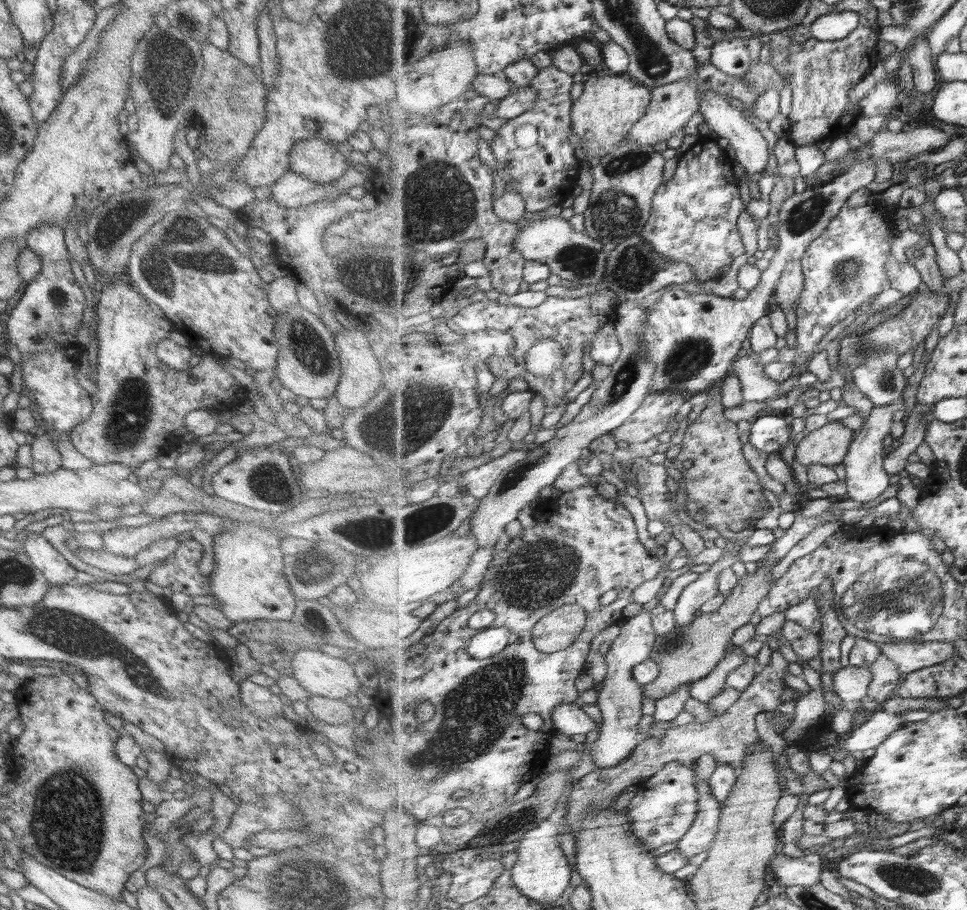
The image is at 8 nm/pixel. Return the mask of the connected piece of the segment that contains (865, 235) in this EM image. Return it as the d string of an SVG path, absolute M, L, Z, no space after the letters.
M868 200L866 203L864 203L863 205L857 205L857 206L849 206L849 204L845 204L845 206L843 206L843 208L840 210L840 213L833 218L833 220L831 221L831 224L825 229L825 232L823 232L823 234L819 237L816 238L815 240L812 240L812 243L810 244L810 247L807 249L807 252L805 253L805 256L803 256L801 263L802 263L802 267L804 270L804 289L803 292L801 293L801 296L799 297L798 300L798 308L797 308L797 314L798 314L798 325L796 326L796 337L797 337L797 352L796 352L796 359L794 360L794 368L803 368L803 366L805 366L805 362L807 362L807 360L809 360L809 358L811 358L811 356L813 356L813 354L815 354L815 348L817 348L817 344L821 344L821 340L823 340L823 336L825 336L825 334L829 334L829 332L831 332L831 328L833 328L833 326L837 326L837 324L839 324L839 322L843 322L843 320L845 320L845 318L849 318L849 316L851 316L851 314L853 314L853 312L855 312L855 310L857 310L857 308L859 308L859 306L863 306L863 304L865 304L865 302L867 302L867 300L871 300L871 298L873 298L873 296L875 296L875 294L879 294L879 293L883 293L884 290L881 290L881 288L883 288L883 282L885 282L885 279L888 279L888 268L886 267L886 264L888 264L888 260L890 260L890 258L892 258L891 256L891 252L889 251L889 248L891 248L891 241L888 239L890 238L890 236L894 236L894 234L896 234L896 232L894 230L896 230L898 227L901 227L901 224L897 222L897 220L895 220L894 218L894 210L896 210L896 208L899 208L898 206L895 207L892 211L886 210L884 205L881 204L881 202L875 202L875 200Z

